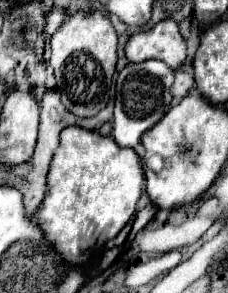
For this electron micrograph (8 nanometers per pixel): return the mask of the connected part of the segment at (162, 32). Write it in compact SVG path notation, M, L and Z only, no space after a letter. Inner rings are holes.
M162 20L152 30L134 34L126 44L126 58L130 62L144 62L158 58L172 70L186 62L186 42L180 36L174 20Z

